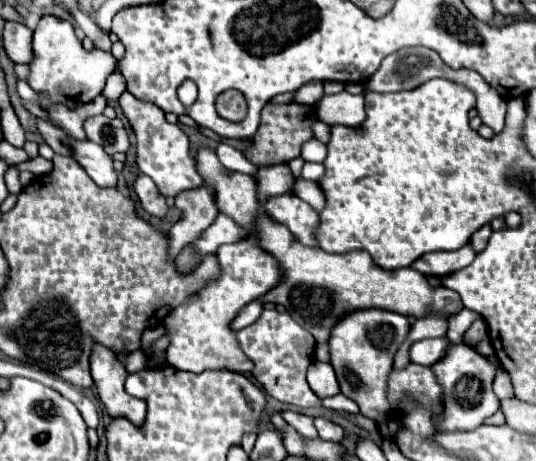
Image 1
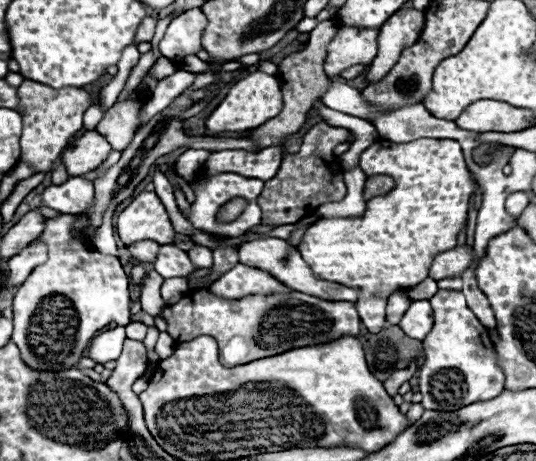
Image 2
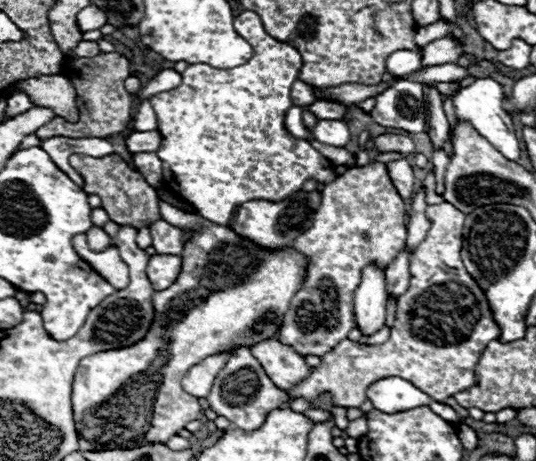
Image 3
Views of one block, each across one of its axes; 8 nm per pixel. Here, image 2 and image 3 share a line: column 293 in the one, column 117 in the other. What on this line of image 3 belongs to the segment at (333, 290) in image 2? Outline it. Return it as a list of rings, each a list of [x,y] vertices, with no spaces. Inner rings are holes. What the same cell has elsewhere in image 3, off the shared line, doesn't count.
[[[82,234],[74,238],[74,248],[100,276],[106,276],[106,280],[110,280],[110,284],[114,284],[116,290],[122,290],[128,286],[130,268],[126,262],[120,260],[118,248],[114,244],[110,244],[104,252],[92,252],[88,248],[86,236]]]

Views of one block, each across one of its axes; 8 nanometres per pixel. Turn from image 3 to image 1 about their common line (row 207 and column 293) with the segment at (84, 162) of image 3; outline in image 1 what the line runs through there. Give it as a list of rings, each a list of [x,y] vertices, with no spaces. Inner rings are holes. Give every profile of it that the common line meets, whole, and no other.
[[[268,102],[262,112],[260,112],[260,128],[252,140],[252,146],[244,150],[244,154],[256,164],[256,166],[266,166],[266,164],[280,164],[280,162],[290,162],[292,158],[300,156],[302,144],[314,138],[312,126],[318,122],[316,106],[306,106],[306,104],[272,104]]]

